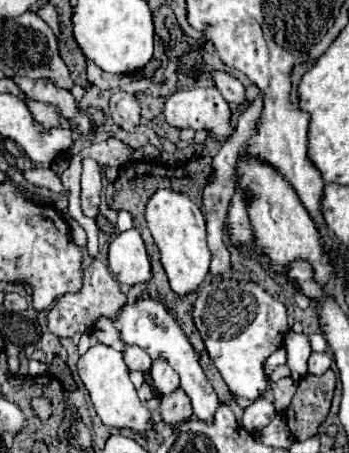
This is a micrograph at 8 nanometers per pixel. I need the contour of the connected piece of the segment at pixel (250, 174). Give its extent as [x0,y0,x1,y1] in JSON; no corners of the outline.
[237,161,333,285]

